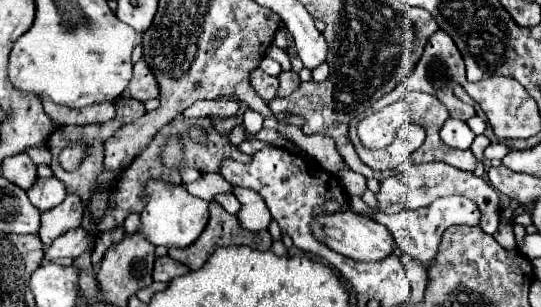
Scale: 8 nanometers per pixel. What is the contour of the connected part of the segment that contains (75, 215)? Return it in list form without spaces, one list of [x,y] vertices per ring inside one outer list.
[[[68,194],[60,206],[42,212],[42,224],[38,236],[44,248],[48,248],[54,242],[54,238],[58,238],[60,234],[78,228],[82,222],[82,214],[84,214],[84,206],[80,204],[80,198],[74,194]]]

